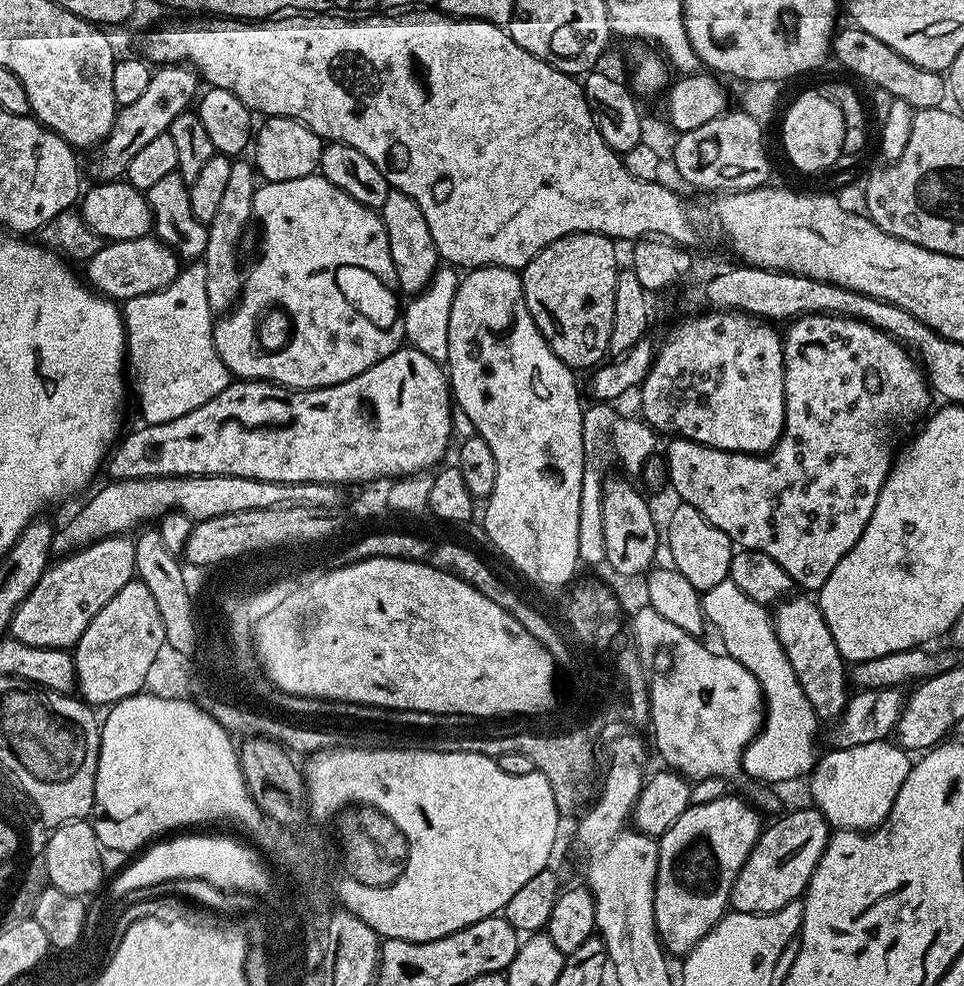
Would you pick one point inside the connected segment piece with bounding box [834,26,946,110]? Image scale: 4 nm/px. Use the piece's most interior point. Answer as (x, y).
(862, 53)

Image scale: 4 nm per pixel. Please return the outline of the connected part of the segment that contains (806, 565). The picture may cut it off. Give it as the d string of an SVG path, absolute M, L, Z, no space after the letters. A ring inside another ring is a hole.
M798 316L787 325L788 333L782 336L784 346L784 432L780 441L770 453L770 458L764 454L751 452L723 452L720 448L708 448L704 444L695 444L692 440L673 439L666 457L666 476L676 487L679 499L683 503L694 506L718 530L722 530L731 538L733 545L750 551L761 551L774 559L792 578L793 585L804 590L819 590L830 578L834 566L842 562L842 558L862 538L862 530L866 530L866 522L870 522L870 514L874 514L874 506L878 502L878 494L885 480L890 475L890 460L888 464L888 444L884 441L887 434L888 419L892 415L908 416L911 412L920 412L928 404L930 385L926 379L923 367L914 359L913 353L899 340L887 336L881 328L870 326L861 320L849 316Z

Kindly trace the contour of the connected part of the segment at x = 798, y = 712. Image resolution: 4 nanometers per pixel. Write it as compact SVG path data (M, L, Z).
M730 579L723 580L718 586L703 593L702 607L705 621L720 631L720 640L724 643L723 651L742 662L742 666L746 666L746 670L754 674L760 684L760 691L764 693L765 719L760 731L748 742L750 744L744 754L741 753L741 771L764 782L786 782L808 773L816 762L814 742L820 719L794 674L794 666L790 666L790 658L786 658L786 650L782 650L782 642L776 633L776 625L769 609L748 597Z

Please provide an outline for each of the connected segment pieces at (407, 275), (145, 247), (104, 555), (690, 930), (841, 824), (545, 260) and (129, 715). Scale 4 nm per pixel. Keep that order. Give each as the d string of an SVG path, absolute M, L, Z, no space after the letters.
M390 190L386 194L386 202L378 210L380 221L384 224L386 238L390 246L390 258L394 262L396 283L401 293L415 294L421 292L432 280L436 269L441 267L440 251L434 246L434 237L430 234L430 226L426 226L426 217L410 194Z
M149 234L133 240L113 240L105 243L86 261L88 276L86 280L99 295L108 297L113 302L125 302L138 295L150 294L174 282L182 269L181 257L173 252L172 247Z
M127 535L106 537L57 559L18 606L12 619L11 639L26 642L26 646L75 649L94 614L135 576L135 546Z
M725 794L714 798L714 802L691 803L678 818L678 822L671 824L664 835L659 837L654 918L656 935L664 945L665 953L673 957L687 956L688 951L729 911L738 870L742 870L750 850L754 850L754 846L760 841L762 831L761 813L747 799L744 800Z
M889 741L831 749L815 766L810 778L811 801L833 829L871 831L888 817L888 804L894 806L898 790L902 790L902 782L906 782L913 765L909 753L896 742L888 748Z
M575 232L547 244L522 270L530 318L554 354L573 370L595 369L609 355L618 271L615 247L612 237L600 232Z
M137 694L125 700L119 700L107 709L108 717L103 717L100 729L100 757L96 767L96 804L92 807L90 817L92 829L100 840L101 849L109 848L110 850L120 850L132 854L136 852L134 851L135 848L138 848L137 850L143 849L149 842L168 834L163 834L163 832L168 832L171 828L184 828L187 824L204 824L207 820L233 820L236 826L252 824L252 812L257 807L248 792L243 772L240 769L237 745L229 732L211 714L206 712L200 704L198 706L192 703L191 699L171 700L170 698L160 698L149 694Z

